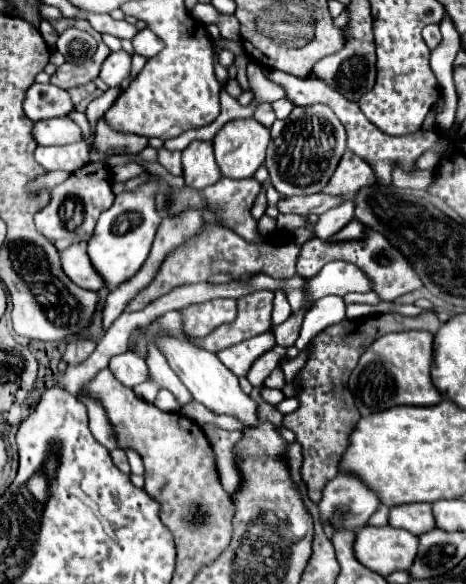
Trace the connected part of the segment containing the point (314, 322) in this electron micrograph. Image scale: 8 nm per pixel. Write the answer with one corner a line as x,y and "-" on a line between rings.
327,296
327,298
321,298
319,302
315,302
315,306
305,314
303,318
303,324
301,324
301,332
299,332
299,338
295,342
295,346
299,350
303,350
309,340
319,334
323,328
331,326
331,324
337,324
345,318
345,302
341,296

